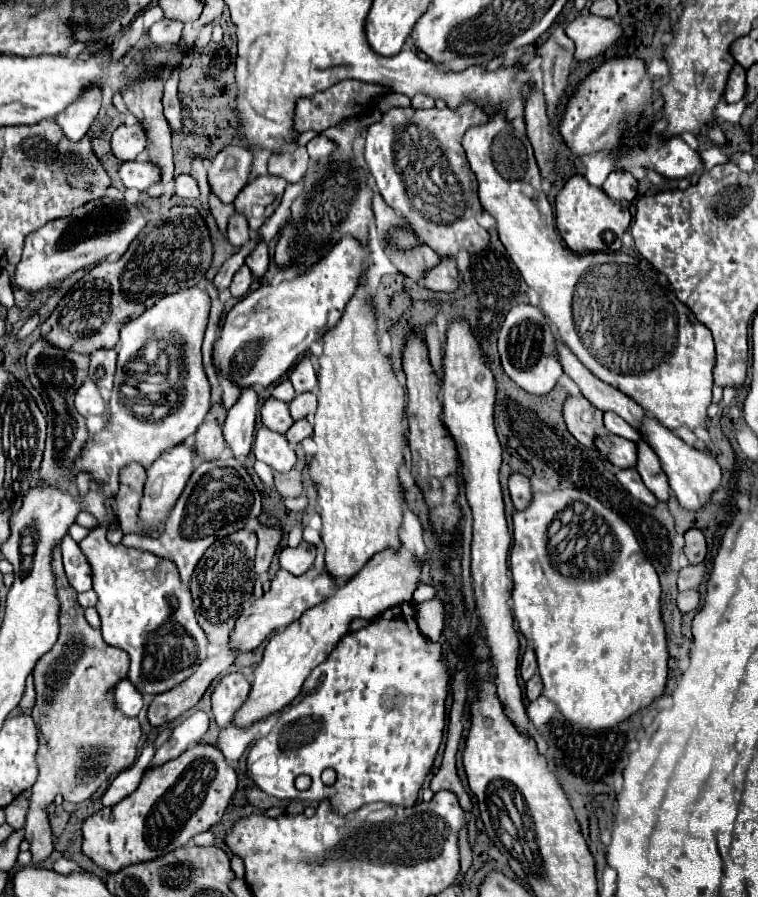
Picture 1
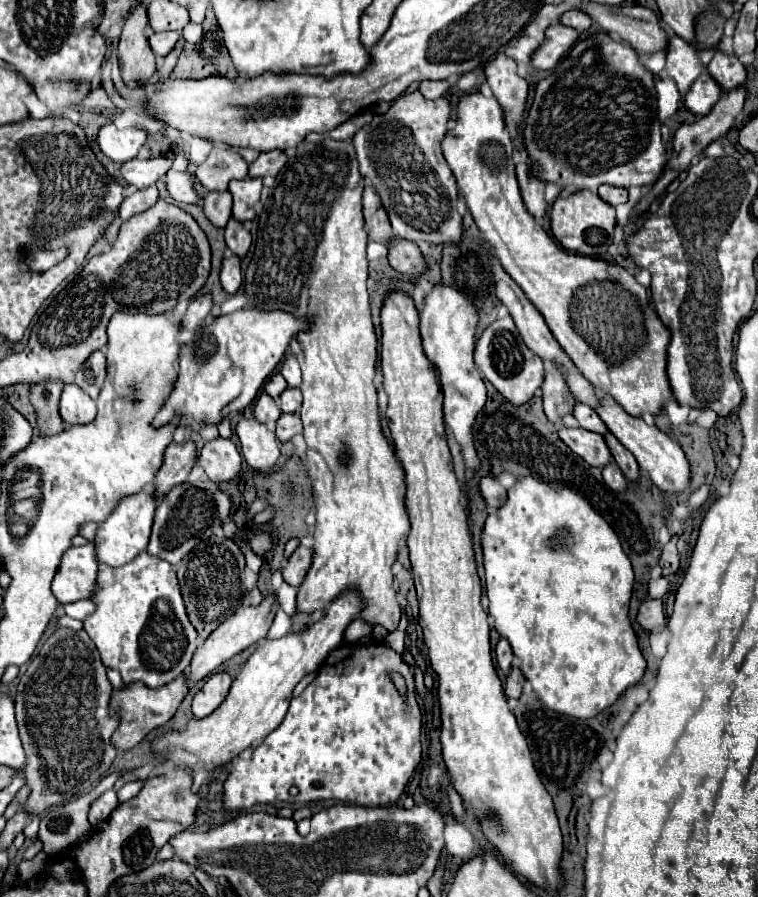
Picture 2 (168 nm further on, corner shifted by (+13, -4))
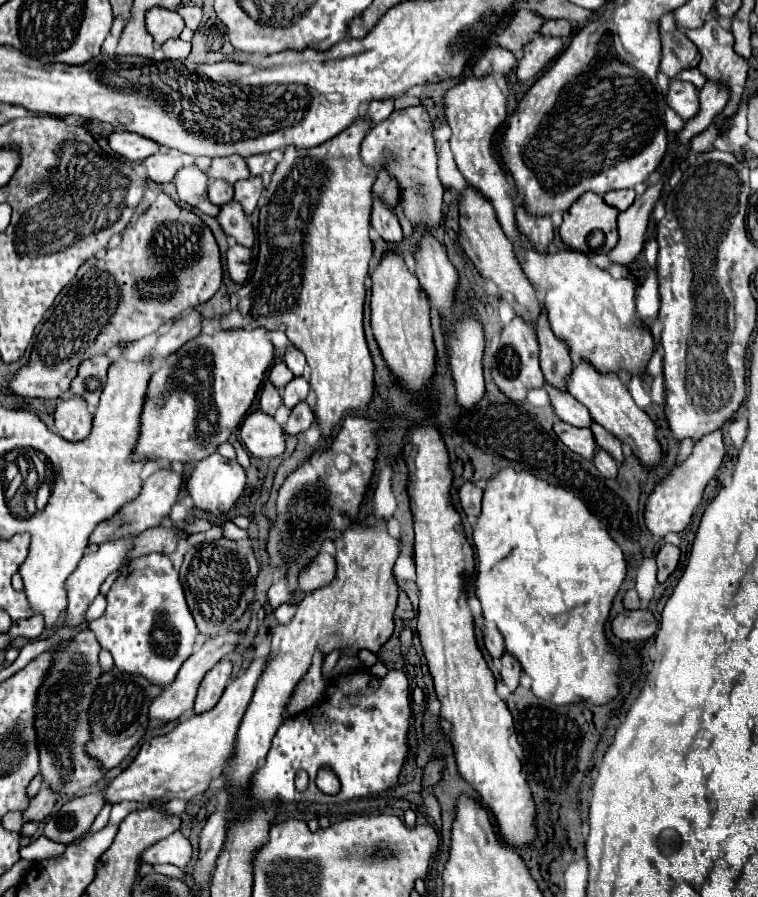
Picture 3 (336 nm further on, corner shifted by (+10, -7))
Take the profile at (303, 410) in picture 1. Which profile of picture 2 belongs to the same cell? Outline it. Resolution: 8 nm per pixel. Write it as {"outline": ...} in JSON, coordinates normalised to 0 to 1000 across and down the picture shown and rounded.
{"outline":[[[376,434],[376,438],[371,438],[365,449],[373,460],[392,460],[392,456],[397,456],[397,436],[394,434]]]}

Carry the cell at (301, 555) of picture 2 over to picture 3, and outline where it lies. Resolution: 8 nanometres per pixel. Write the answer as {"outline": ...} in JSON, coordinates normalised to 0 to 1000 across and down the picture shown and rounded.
{"outline":[[[422,615],[422,620],[396,640],[396,658],[414,660],[420,656],[433,653],[443,642],[443,624],[441,620]]]}

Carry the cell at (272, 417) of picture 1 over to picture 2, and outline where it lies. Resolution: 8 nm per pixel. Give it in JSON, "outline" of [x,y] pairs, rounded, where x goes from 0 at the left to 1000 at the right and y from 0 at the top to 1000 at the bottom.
{"outline":[[[344,438],[339,445],[339,452],[336,452],[336,467],[342,472],[360,474],[368,465],[371,465],[371,458],[368,458],[363,445],[358,445],[352,438]]]}

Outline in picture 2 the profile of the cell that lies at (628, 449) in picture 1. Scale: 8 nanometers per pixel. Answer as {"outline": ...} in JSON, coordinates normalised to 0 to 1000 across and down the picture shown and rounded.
{"outline":[[[737,478],[740,492],[772,512],[782,521],[798,521],[806,516],[806,503],[798,496],[796,485],[777,483],[774,478]]]}

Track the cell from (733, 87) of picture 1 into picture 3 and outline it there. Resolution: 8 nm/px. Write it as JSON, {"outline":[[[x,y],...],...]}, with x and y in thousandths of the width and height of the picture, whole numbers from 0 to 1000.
{"outline":[[[894,87],[884,89],[884,98],[879,105],[881,118],[900,132],[910,134],[921,125],[921,100],[910,91],[900,91]]]}

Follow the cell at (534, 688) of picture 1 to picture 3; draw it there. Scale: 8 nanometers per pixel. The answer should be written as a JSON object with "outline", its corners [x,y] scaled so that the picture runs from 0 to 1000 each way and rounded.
{"outline":[[[665,727],[660,736],[662,736],[662,747],[660,747],[662,760],[673,767],[673,771],[678,771],[681,765],[683,765],[683,756],[686,756],[689,745],[686,745],[683,736],[675,729],[670,729],[670,727]]]}

